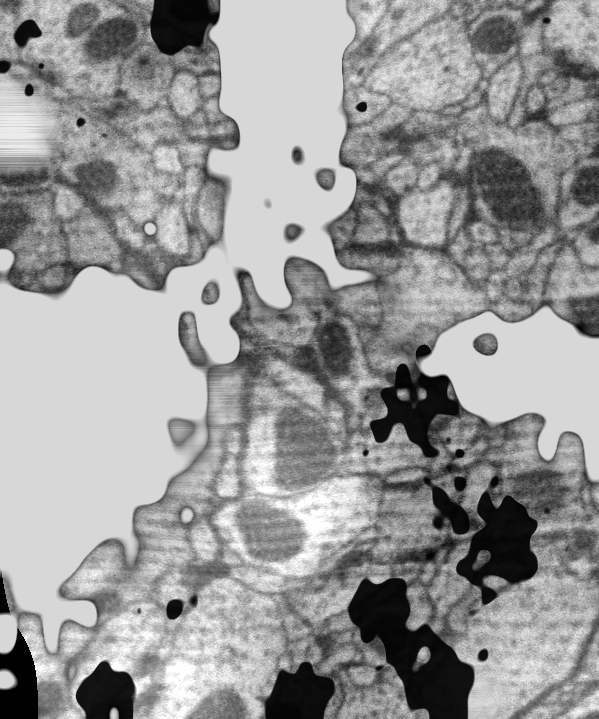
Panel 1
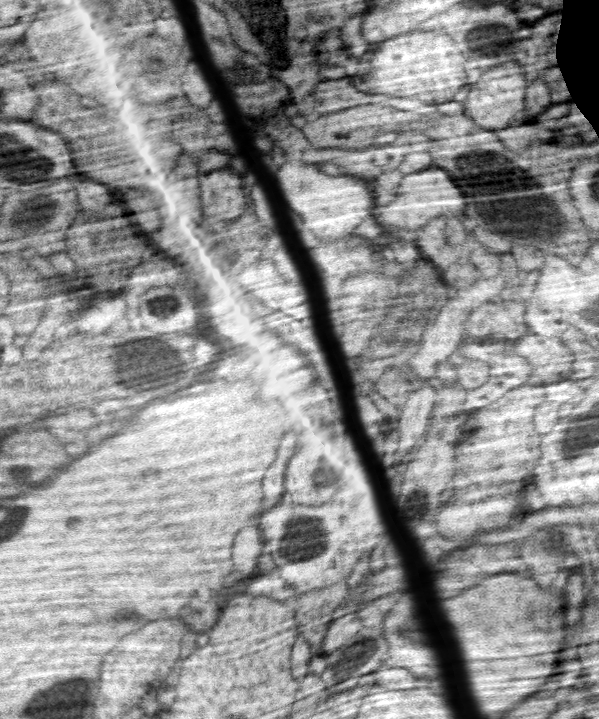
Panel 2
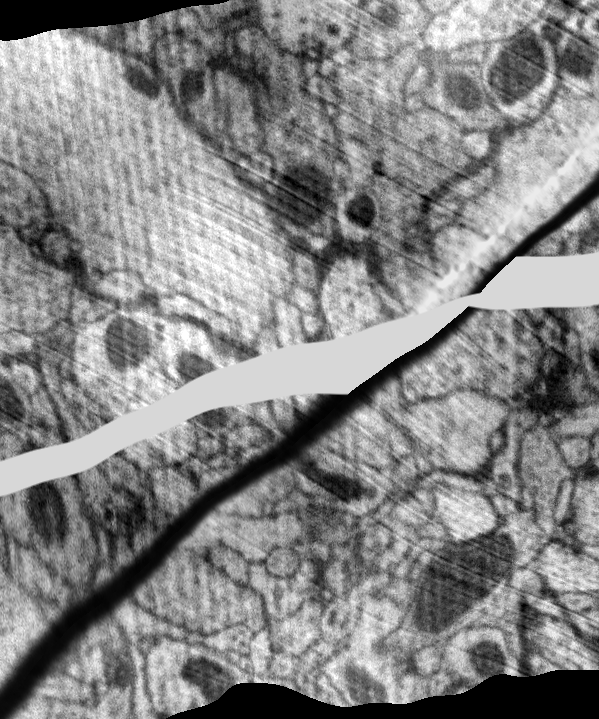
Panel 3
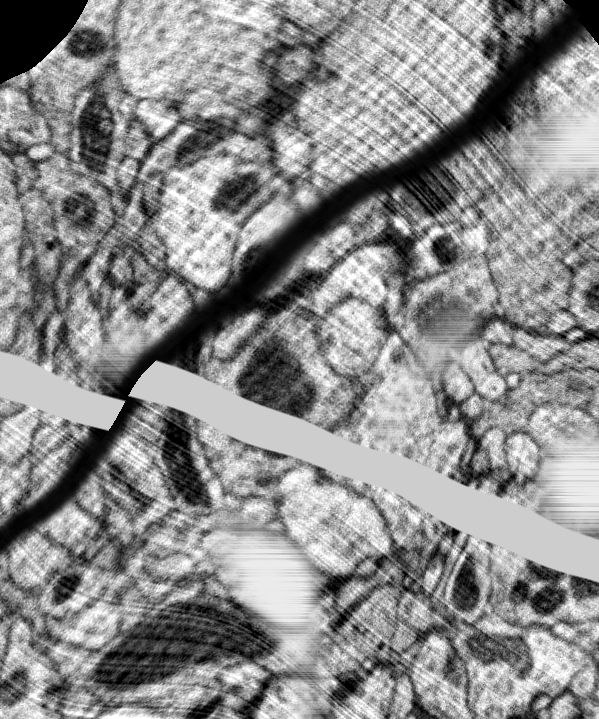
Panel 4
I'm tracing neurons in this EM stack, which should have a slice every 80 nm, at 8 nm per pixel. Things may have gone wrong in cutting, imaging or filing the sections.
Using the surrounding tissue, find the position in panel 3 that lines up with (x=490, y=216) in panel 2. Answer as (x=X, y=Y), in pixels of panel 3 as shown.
(x=448, y=560)

